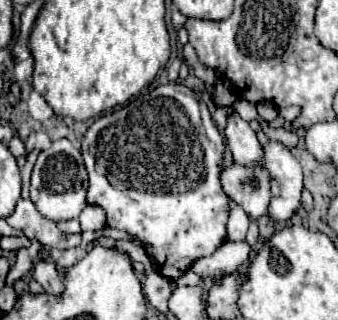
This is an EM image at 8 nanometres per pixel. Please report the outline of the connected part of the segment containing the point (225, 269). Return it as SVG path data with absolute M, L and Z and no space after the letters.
M246 241L224 243L222 247L218 247L218 251L214 251L214 255L198 259L192 265L192 271L200 273L204 279L214 279L236 271L244 261L248 261L248 257L250 245Z

